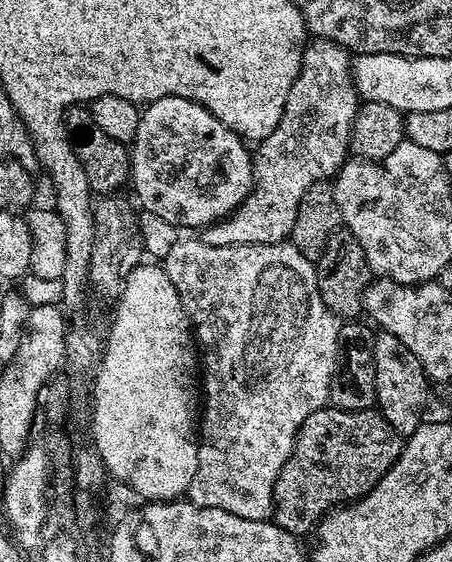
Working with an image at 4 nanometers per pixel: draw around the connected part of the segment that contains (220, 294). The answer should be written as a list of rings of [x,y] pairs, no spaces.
[[[182,236],[165,256],[164,269],[180,292],[204,359],[204,413],[189,501],[244,516],[244,520],[267,521],[274,509],[276,476],[280,476],[280,468],[292,452],[298,429],[312,412],[330,401],[330,381],[338,359],[339,319],[320,296],[315,263],[300,256],[289,241],[213,246],[198,236]]]

